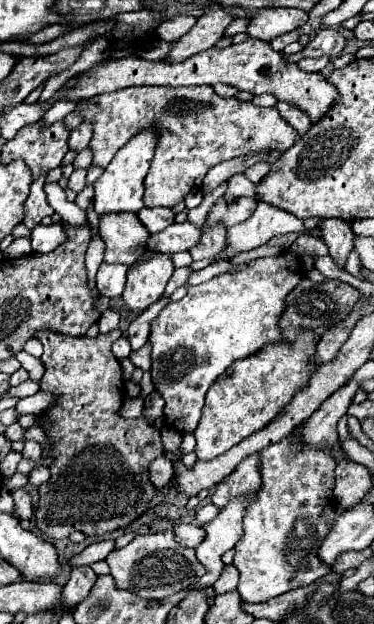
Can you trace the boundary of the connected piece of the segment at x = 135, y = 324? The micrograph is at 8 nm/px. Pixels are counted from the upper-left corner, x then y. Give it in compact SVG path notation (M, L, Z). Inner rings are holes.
M158 299L158 303L152 303L146 311L142 311L128 327L128 341L130 341L130 347L132 351L138 351L146 341L148 341L148 335L150 335L150 321L158 315L158 311L162 311L164 305L168 305L170 299Z

